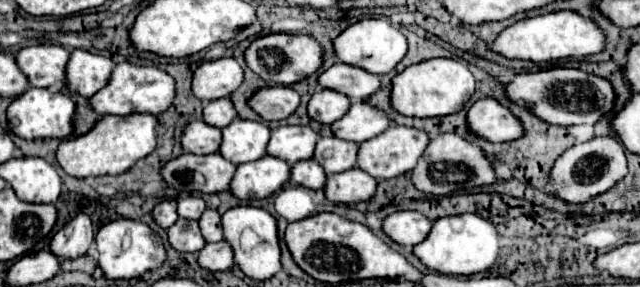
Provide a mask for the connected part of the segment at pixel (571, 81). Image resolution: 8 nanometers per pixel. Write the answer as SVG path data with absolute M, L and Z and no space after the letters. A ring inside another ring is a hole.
M565 67L517 75L511 83L505 85L505 93L511 101L527 105L539 119L565 127L581 123L595 125L601 117L613 111L617 97L613 85L607 79L593 73L585 73L581 69L565 69Z

